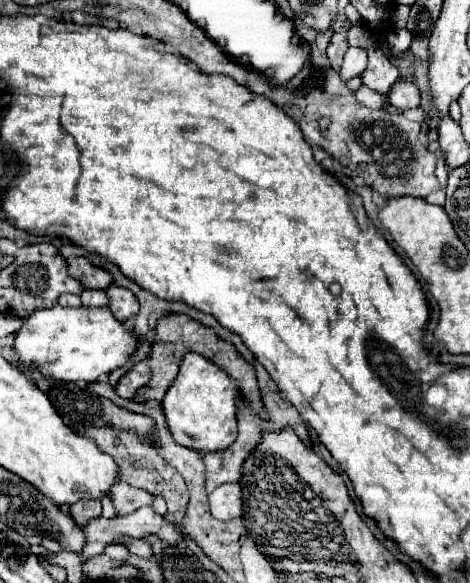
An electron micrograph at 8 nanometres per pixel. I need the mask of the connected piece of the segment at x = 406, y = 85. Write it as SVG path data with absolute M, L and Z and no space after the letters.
M397 80L388 93L389 102L404 111L420 104L420 91L410 82Z

